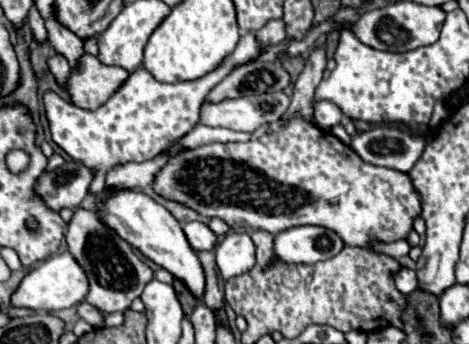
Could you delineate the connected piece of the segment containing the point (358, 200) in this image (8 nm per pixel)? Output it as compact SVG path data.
M293 118L287 126L281 126L275 132L265 132L257 140L205 144L193 150L183 150L167 160L167 164L155 174L151 186L155 194L183 204L201 216L221 218L231 228L279 234L293 226L313 224L337 232L347 246L361 248L367 248L367 242L373 238L381 242L405 240L413 228L413 218L421 214L421 200L405 172L363 162L333 134L323 132L303 118Z

